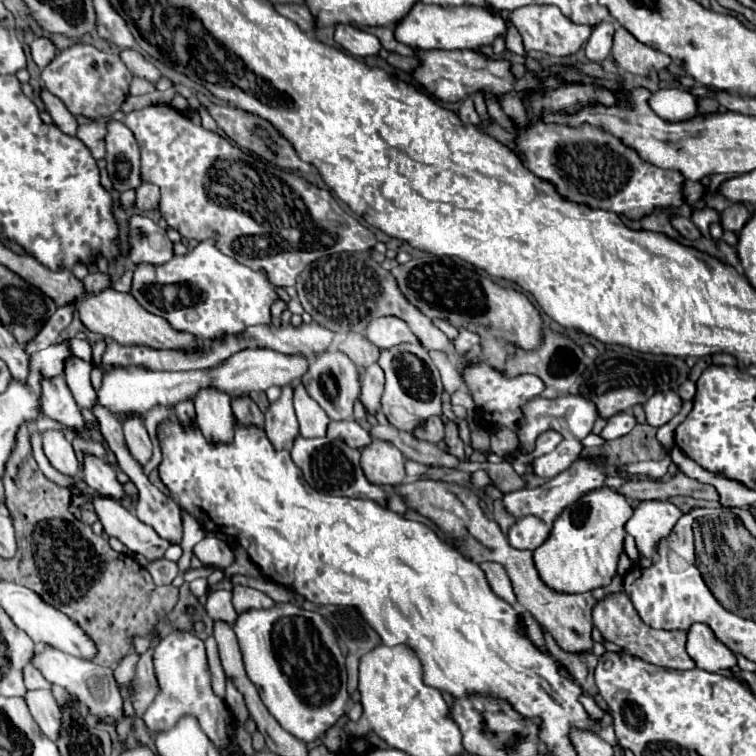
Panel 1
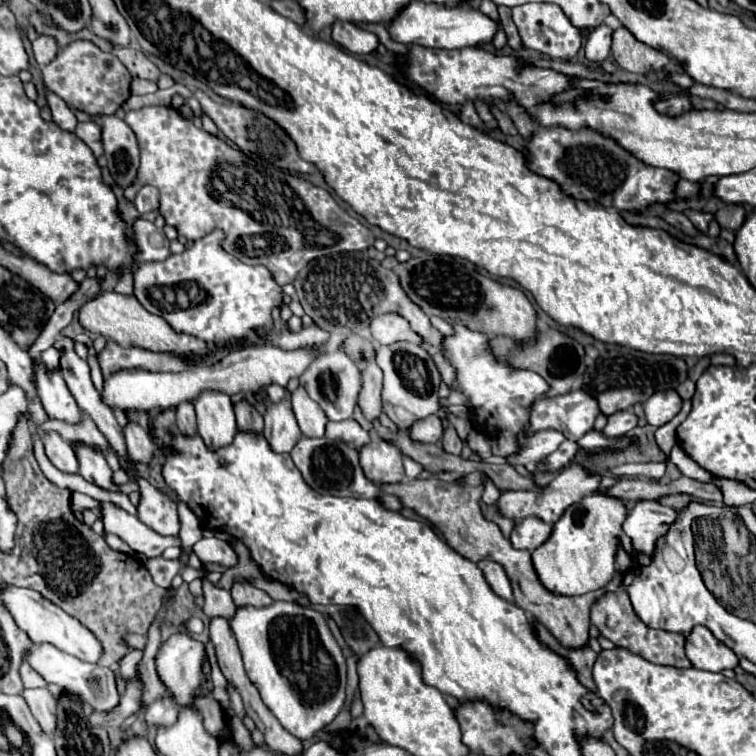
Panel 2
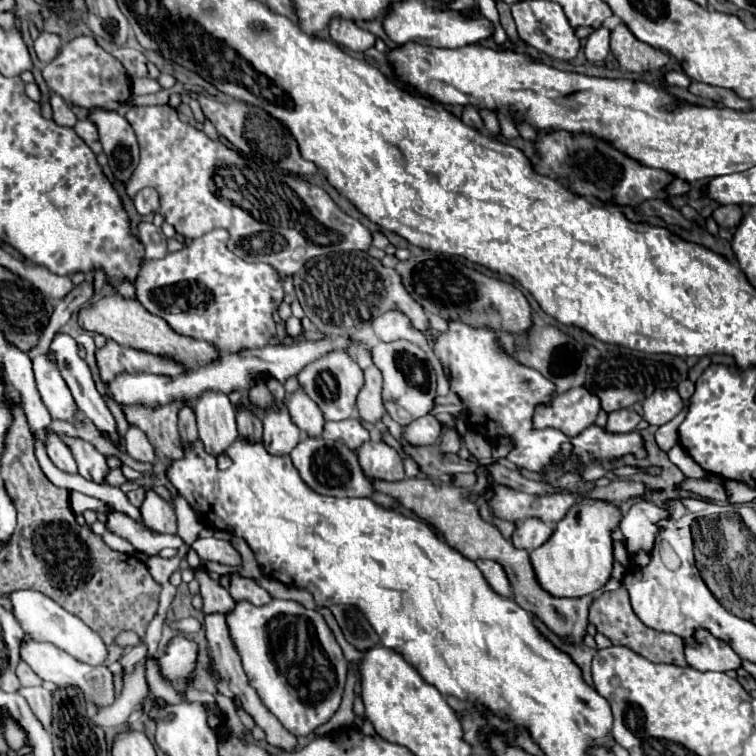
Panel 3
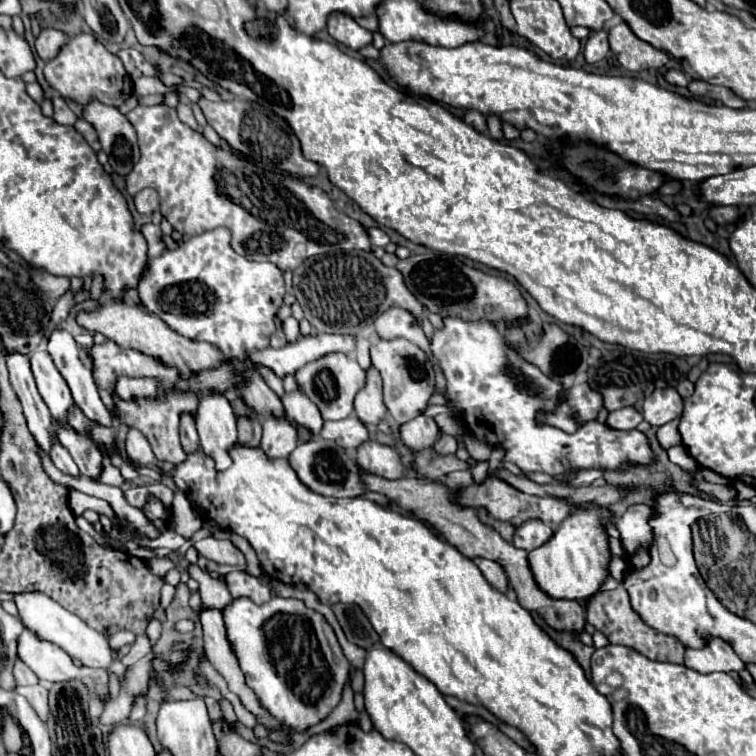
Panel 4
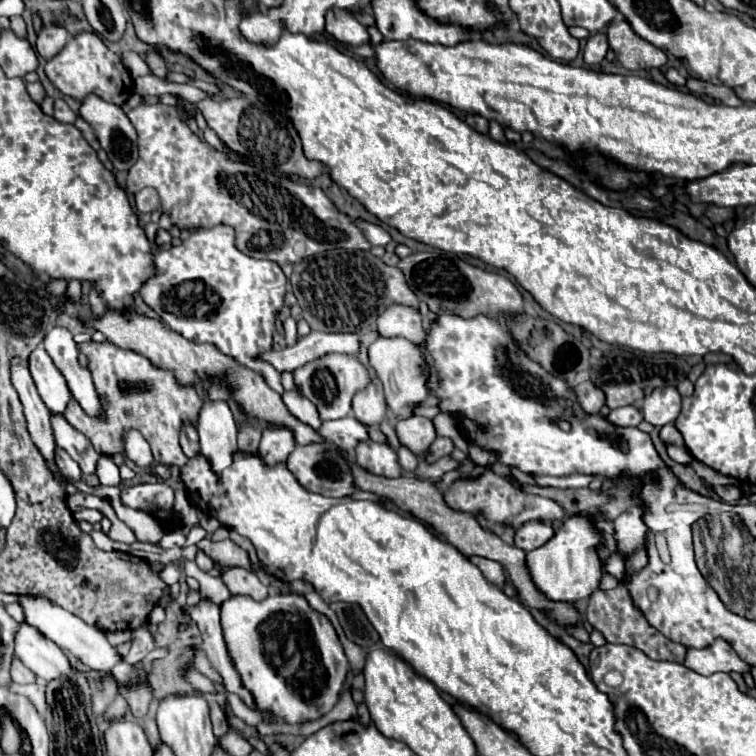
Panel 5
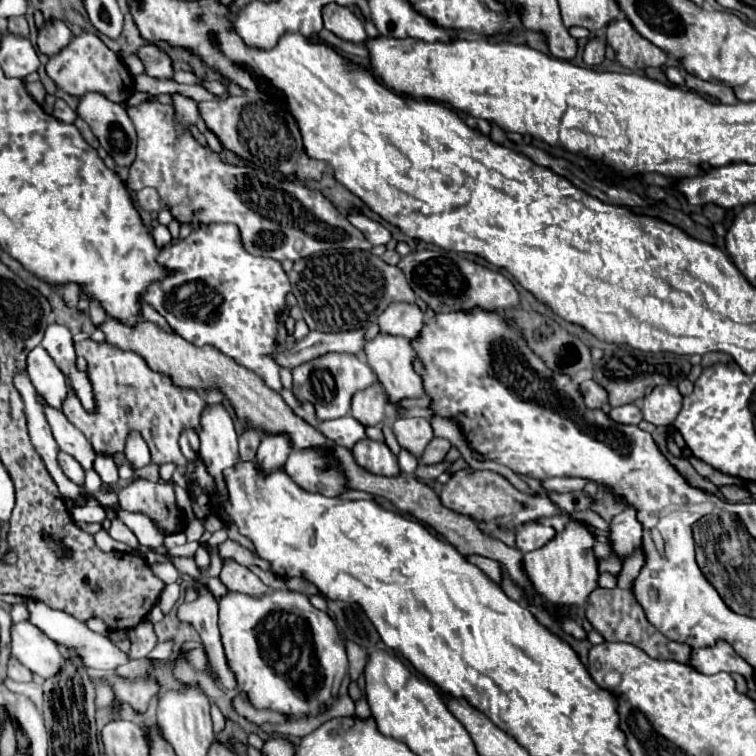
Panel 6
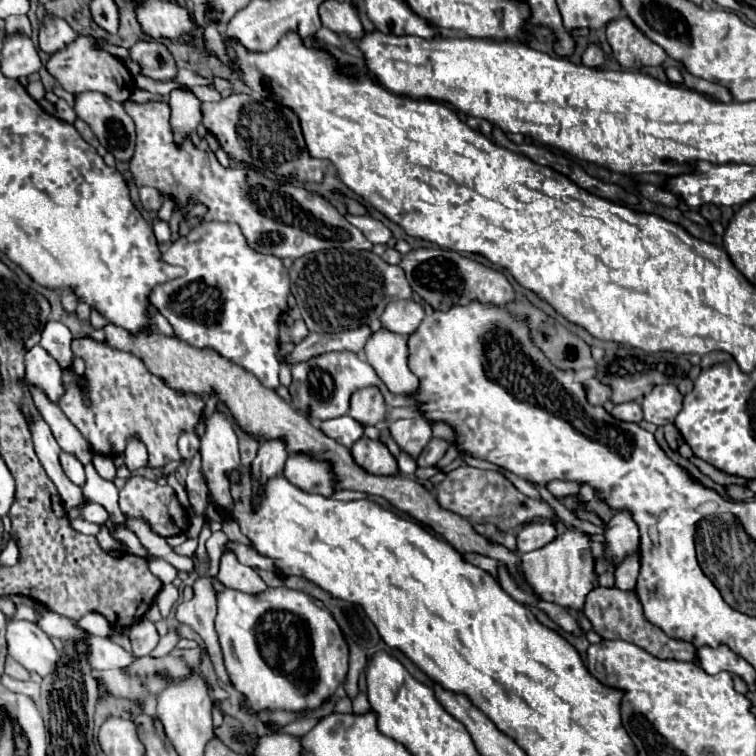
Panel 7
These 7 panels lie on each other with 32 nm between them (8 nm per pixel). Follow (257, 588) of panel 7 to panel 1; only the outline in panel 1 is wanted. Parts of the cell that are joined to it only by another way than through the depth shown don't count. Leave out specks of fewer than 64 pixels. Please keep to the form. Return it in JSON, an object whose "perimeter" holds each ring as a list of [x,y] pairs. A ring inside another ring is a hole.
{"perimeter":[[[240,584],[232,588],[232,602],[236,612],[244,612],[250,608],[270,608],[274,604],[274,600],[266,596],[264,592],[248,588],[248,586],[240,586]]]}

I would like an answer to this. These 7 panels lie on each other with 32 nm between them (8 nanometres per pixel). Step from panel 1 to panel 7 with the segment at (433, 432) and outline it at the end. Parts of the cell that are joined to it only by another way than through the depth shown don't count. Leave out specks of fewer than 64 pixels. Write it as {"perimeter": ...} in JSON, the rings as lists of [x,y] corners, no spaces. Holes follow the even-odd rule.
{"perimeter":[[[416,416],[412,420],[396,420],[388,424],[390,436],[398,444],[398,448],[412,458],[418,458],[428,440],[432,438],[432,428],[430,422],[424,420],[422,416]]]}

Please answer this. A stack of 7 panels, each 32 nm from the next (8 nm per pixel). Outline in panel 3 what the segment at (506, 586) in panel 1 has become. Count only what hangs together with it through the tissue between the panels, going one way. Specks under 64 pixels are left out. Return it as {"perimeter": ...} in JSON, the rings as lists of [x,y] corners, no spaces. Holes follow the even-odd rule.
{"perimeter":[[[476,560],[476,566],[484,572],[484,578],[486,582],[502,596],[510,596],[510,584],[508,584],[508,578],[504,574],[504,568],[494,562],[494,560]]]}

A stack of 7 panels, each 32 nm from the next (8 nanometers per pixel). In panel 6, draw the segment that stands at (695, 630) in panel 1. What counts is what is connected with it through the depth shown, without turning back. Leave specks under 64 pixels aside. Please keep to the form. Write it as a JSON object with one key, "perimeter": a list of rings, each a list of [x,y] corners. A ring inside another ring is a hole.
{"perimeter":[[[718,642],[710,648],[698,648],[692,652],[690,662],[696,670],[706,675],[718,674],[718,672],[736,672],[742,674],[746,680],[754,678],[754,668],[742,660],[726,642]]]}

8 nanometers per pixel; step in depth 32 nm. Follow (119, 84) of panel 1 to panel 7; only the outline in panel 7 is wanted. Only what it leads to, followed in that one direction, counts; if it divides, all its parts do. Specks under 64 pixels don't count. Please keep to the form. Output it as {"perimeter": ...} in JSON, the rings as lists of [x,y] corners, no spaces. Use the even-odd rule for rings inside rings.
{"perimeter":[[[78,36],[72,44],[58,50],[56,54],[52,54],[52,58],[48,60],[46,66],[48,66],[48,72],[62,84],[62,88],[72,94],[96,90],[116,102],[126,102],[134,88],[134,76],[124,66],[124,62],[104,50],[98,50],[94,40],[88,36]]]}

